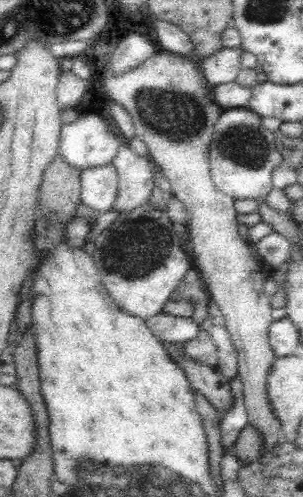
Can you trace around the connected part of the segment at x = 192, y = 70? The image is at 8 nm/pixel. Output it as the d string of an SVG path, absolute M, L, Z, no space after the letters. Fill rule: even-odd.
M162 51L150 57L145 63L122 73L118 77L110 74L108 66L102 66L102 85L104 95L110 101L123 105L133 120L135 136L140 138L148 148L148 156L161 167L161 172L171 184L171 193L184 205L190 214L190 221L186 225L187 235L194 243L194 261L200 269L199 276L205 287L205 292L216 302L225 319L225 327L236 348L238 371L243 383L244 403L248 412L249 424L254 426L263 439L263 451L272 453L274 445L278 445L280 437L280 420L276 420L270 402L266 399L266 375L270 365L276 358L268 341L269 328L274 321L270 312L270 297L264 294L264 275L260 265L252 256L252 244L240 238L234 201L222 194L214 186L211 178L209 162L209 147L214 135L214 127L222 109L213 99L213 87L206 82L200 68L186 57Z

